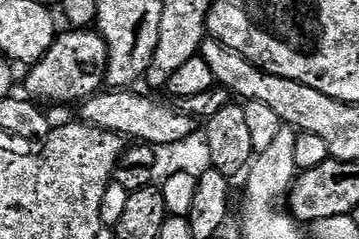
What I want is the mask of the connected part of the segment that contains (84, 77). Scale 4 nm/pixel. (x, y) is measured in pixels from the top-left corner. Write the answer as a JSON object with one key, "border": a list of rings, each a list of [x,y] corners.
{"border":[[[67,29],[65,32],[59,33],[52,48],[48,48],[48,52],[44,52],[44,56],[39,62],[34,63],[25,71],[27,90],[25,93],[38,104],[47,104],[46,102],[81,104],[103,89],[107,64],[108,48],[97,29]]]}

